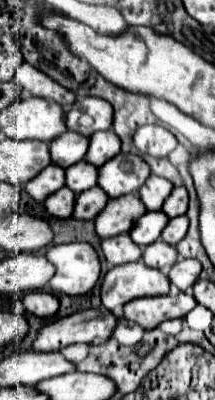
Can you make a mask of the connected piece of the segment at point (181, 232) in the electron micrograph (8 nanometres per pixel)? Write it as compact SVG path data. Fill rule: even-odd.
M178 216L178 218L170 218L166 228L162 230L162 240L168 242L170 246L176 246L184 236L186 236L186 230L188 230L188 218L186 216Z

